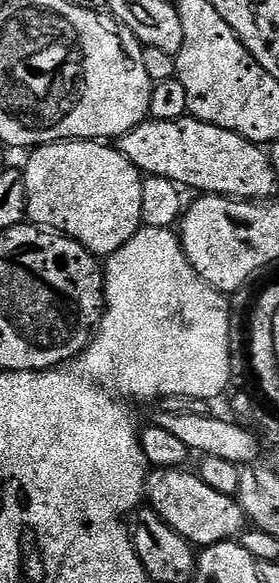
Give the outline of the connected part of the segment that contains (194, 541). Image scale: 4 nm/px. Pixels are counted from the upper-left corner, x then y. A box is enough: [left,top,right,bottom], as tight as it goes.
[146,469,245,548]

